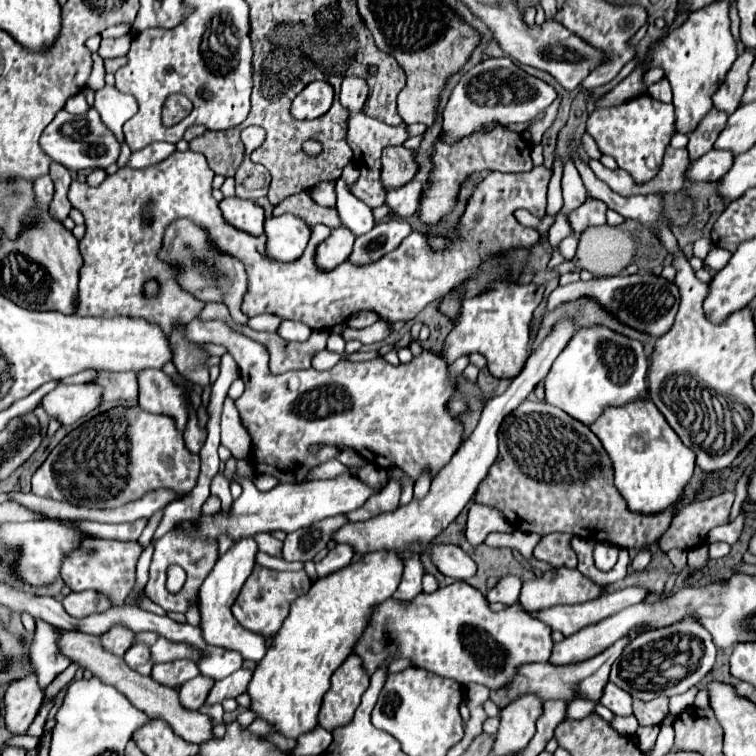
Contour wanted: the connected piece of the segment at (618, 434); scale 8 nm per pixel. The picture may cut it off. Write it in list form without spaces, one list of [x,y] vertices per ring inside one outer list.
[[[650,399],[648,403],[630,403],[628,407],[608,409],[590,429],[602,441],[612,459],[614,485],[624,497],[628,511],[654,515],[682,497],[694,473],[696,455],[680,441],[676,431],[666,423],[664,415]]]

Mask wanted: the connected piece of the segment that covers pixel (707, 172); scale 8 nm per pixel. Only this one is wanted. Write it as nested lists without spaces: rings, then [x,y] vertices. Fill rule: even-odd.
[[[712,149],[688,167],[686,177],[692,181],[720,181],[732,167],[732,161],[734,161],[732,151]]]

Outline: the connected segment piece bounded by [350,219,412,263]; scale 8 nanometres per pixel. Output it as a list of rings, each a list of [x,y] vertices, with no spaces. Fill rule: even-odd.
[[[388,219],[384,223],[378,223],[366,235],[356,237],[350,261],[352,263],[378,261],[386,253],[394,251],[410,235],[410,231],[412,231],[412,227],[404,219],[402,221],[400,219]]]

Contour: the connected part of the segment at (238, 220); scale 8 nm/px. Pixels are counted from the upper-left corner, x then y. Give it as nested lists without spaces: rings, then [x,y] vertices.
[[[230,197],[220,201],[220,211],[228,223],[242,231],[250,231],[250,235],[264,233],[264,209],[258,203]]]

